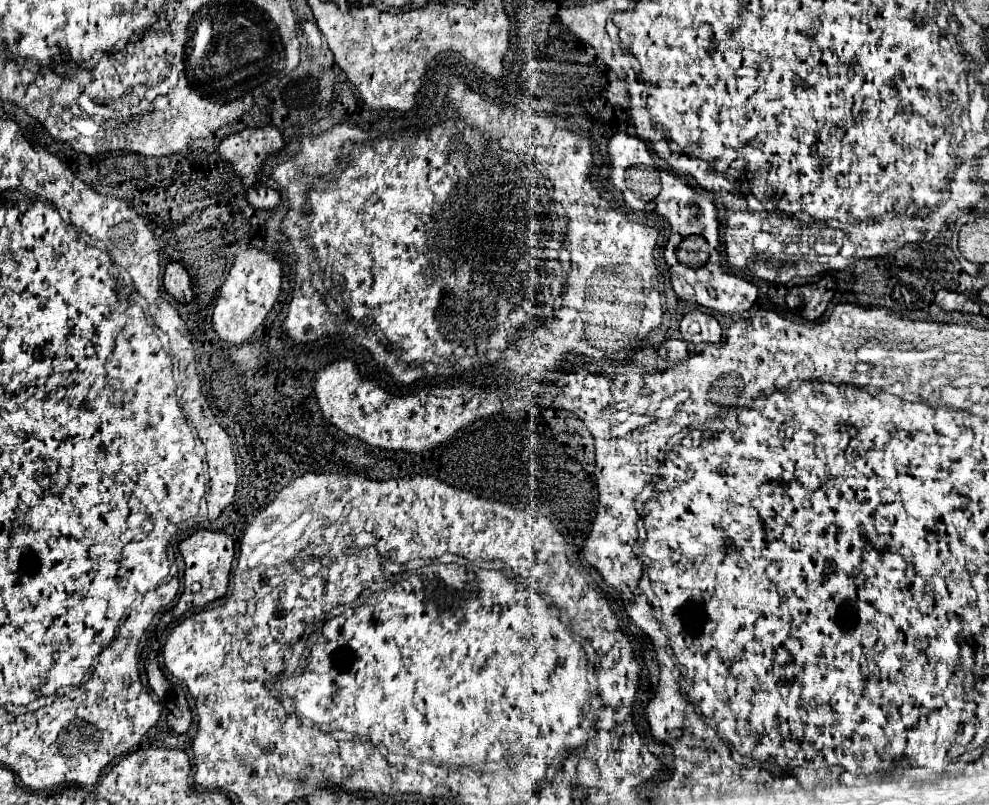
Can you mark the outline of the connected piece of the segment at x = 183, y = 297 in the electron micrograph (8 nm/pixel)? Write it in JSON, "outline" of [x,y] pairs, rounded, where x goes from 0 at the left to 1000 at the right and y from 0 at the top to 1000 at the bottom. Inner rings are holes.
{"outline":[[[176,324],[166,337],[166,357],[168,361],[182,376],[190,376],[194,371],[194,349],[184,327]]]}

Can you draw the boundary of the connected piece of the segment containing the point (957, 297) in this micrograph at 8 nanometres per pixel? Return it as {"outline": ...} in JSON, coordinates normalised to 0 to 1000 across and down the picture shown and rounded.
{"outline":[[[952,361],[946,366],[946,374],[948,379],[961,384],[961,386],[975,386],[979,376],[983,376],[977,366],[971,366],[971,364],[961,364],[961,361]]]}

